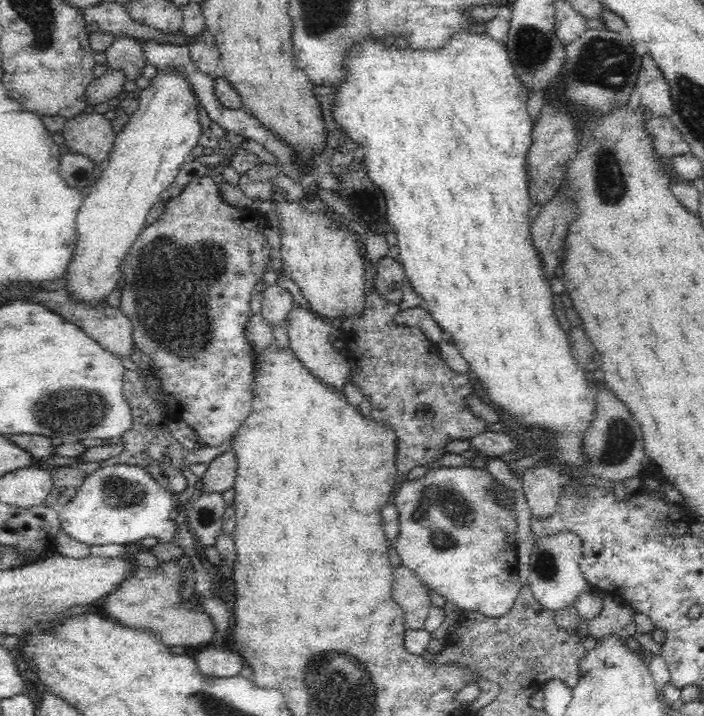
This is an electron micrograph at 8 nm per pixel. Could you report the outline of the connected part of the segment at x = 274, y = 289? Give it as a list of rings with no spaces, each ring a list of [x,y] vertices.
[[[268,285],[263,290],[261,315],[270,326],[282,326],[293,303],[288,289],[280,285]]]

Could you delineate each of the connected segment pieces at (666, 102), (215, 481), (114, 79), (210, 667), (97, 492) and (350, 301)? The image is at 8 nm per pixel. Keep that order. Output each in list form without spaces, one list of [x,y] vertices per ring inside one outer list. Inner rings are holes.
[[[649,52],[643,56],[635,87],[640,94],[642,108],[646,108],[650,116],[667,119],[671,117],[673,102],[669,84]]]
[[[227,448],[210,461],[208,469],[199,480],[199,492],[224,492],[232,488],[236,480],[235,452]]]
[[[108,69],[103,75],[95,77],[85,91],[85,98],[88,105],[96,106],[108,103],[109,100],[117,98],[124,92],[124,73]]]
[[[204,650],[196,656],[195,661],[198,671],[204,676],[230,678],[238,676],[240,670],[245,664],[243,658],[232,652],[224,652],[224,650]]]
[[[128,464],[109,465],[84,477],[78,492],[59,512],[59,519],[61,528],[70,538],[88,546],[124,545],[149,536],[155,536],[160,543],[166,544],[174,537],[175,526],[174,521],[170,519],[170,512],[175,509],[175,504],[176,494],[164,488],[145,468]]]
[[[280,189],[274,191],[274,204],[282,222],[280,254],[284,275],[296,283],[310,304],[310,310],[340,324],[362,313],[365,308],[365,260],[357,238],[349,230],[338,228],[336,220],[330,220],[326,214],[300,210],[296,202],[288,202],[286,193]]]

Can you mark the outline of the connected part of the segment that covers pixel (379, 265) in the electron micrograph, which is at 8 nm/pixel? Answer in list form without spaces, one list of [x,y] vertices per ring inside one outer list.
[[[384,256],[375,263],[375,267],[375,290],[383,299],[398,305],[402,311],[414,307],[424,308],[422,297],[412,288],[402,263]]]

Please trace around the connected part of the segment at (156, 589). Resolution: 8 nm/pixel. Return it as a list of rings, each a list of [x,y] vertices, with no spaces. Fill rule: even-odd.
[[[152,562],[148,568],[140,568],[131,573],[131,577],[122,582],[116,590],[105,598],[104,613],[127,625],[130,629],[149,630],[150,634],[160,638],[161,644],[172,649],[191,650],[204,645],[214,636],[214,624],[208,614],[194,604],[180,600],[180,584],[182,584],[180,568],[172,564],[156,564]]]

